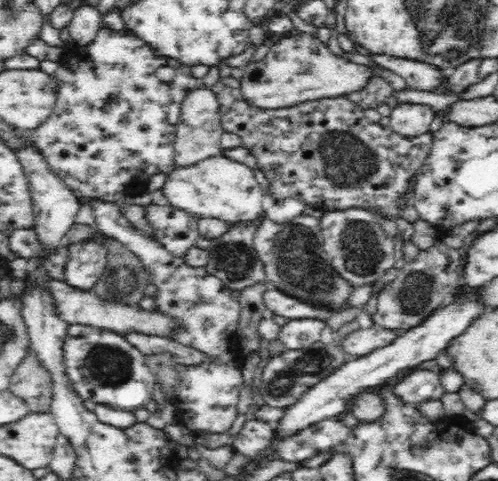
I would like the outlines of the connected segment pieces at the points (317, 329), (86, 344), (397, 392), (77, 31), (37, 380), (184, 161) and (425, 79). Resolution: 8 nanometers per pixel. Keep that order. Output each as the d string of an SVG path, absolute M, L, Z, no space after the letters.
M292 318L288 323L279 327L279 332L275 335L276 338L285 344L285 349L306 348L312 342L320 341L320 335L325 328L325 322L313 318Z
M81 324L67 328L64 358L74 390L84 401L110 404L114 408L135 411L152 400L156 379L145 363L145 354L121 335L101 328Z
M424 369L402 378L391 393L403 403L418 406L427 400L438 400L446 391L441 386L438 372Z
M82 4L74 9L72 20L67 24L70 42L88 44L103 25L96 5Z
M32 350L20 362L9 382L9 392L20 397L29 412L49 412L51 402L48 371L40 366Z
M200 86L188 90L181 103L179 122L176 124L174 163L180 167L188 167L200 163L208 156L219 154L221 137L225 132L221 124L222 110L220 101L211 86Z
M370 54L373 62L379 66L384 66L402 76L406 80L407 88L412 90L426 90L426 92L441 92L444 82L442 70L436 70L434 66L418 60L406 60L406 58L396 58L396 56L378 56Z

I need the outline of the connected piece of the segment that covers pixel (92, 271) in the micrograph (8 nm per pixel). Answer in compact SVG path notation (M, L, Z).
M84 241L69 247L64 281L74 288L92 290L104 272L107 251L103 242Z

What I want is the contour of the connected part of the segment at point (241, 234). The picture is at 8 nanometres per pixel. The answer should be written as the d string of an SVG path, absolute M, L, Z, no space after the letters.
M265 211L260 212L258 218L254 218L250 222L236 222L236 224L230 225L222 236L210 240L210 247L207 248L210 256L205 268L209 273L220 277L220 280L223 280L228 288L238 291L246 286L268 284L265 269L255 248L255 232L264 217L266 217Z

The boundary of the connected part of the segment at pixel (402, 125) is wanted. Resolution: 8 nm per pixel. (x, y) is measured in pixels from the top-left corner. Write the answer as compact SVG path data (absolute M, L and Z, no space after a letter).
M399 104L390 114L390 128L401 136L419 136L430 132L436 112L426 104Z

